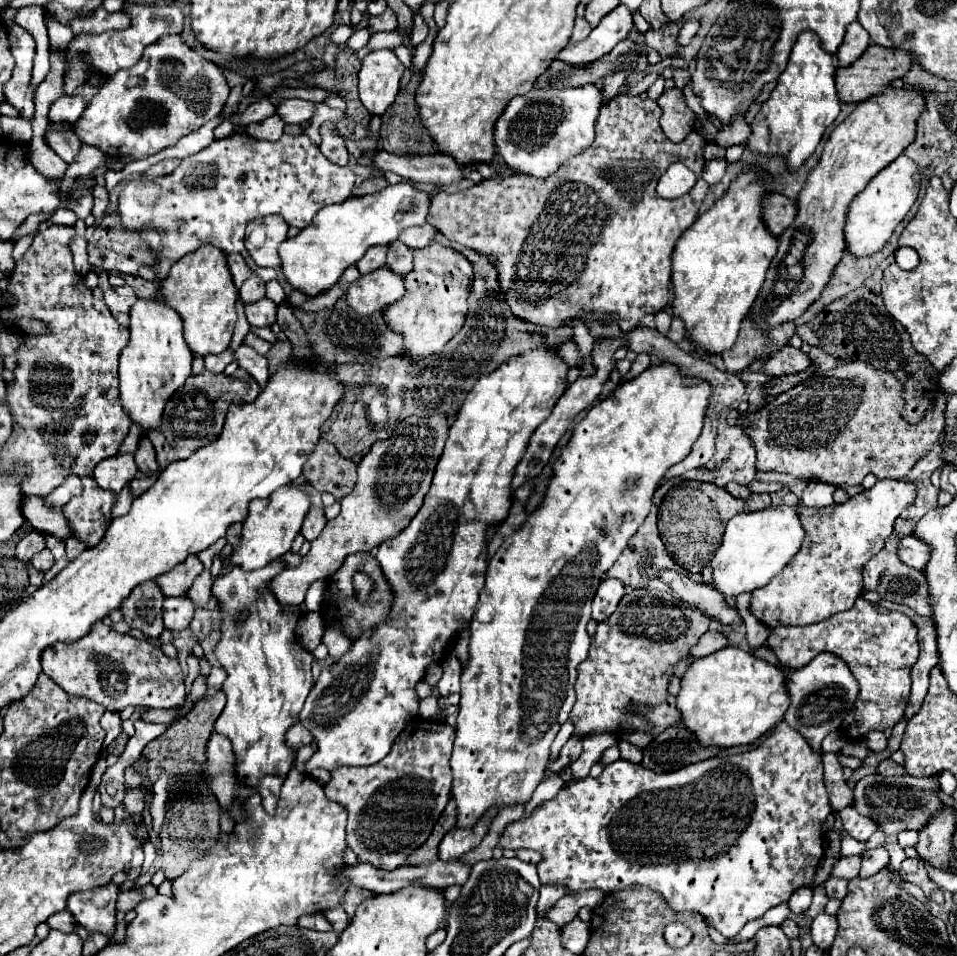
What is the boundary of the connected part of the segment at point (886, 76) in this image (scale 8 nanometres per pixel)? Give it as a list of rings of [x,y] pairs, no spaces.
[[[871,44],[863,56],[859,60],[855,60],[851,66],[847,68],[837,68],[835,70],[835,86],[837,86],[837,96],[841,102],[865,102],[867,98],[883,92],[885,86],[889,86],[893,80],[901,78],[907,74],[907,70],[911,68],[913,58],[903,52],[903,50],[895,50],[895,48],[883,48],[877,44]]]

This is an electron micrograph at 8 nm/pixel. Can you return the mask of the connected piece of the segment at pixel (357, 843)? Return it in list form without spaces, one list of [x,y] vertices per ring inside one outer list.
[[[413,720],[395,740],[391,754],[375,766],[343,766],[331,772],[325,796],[347,810],[347,846],[361,862],[381,870],[395,870],[429,838],[451,798],[449,758],[453,738],[455,726],[441,724],[441,734],[433,734],[423,720]]]

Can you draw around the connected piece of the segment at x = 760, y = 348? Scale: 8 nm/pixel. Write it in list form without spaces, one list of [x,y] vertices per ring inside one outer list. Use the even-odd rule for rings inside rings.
[[[745,318],[735,346],[725,350],[721,356],[723,356],[727,370],[737,372],[737,370],[743,370],[749,364],[753,364],[755,354],[763,354],[765,350],[767,350],[767,334],[761,330],[755,330],[753,322],[749,318]]]

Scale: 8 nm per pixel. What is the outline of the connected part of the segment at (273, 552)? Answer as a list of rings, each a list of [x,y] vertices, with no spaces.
[[[287,484],[279,490],[275,490],[275,494],[271,494],[271,498],[259,498],[259,500],[251,502],[249,516],[243,522],[239,546],[233,548],[227,556],[221,556],[221,566],[223,566],[221,574],[227,574],[233,566],[241,566],[243,570],[257,570],[257,568],[271,564],[273,560],[279,560],[285,552],[291,550],[291,542],[299,534],[301,522],[309,510],[309,506],[311,506],[309,494],[305,494],[303,488],[295,486],[295,484]]]

